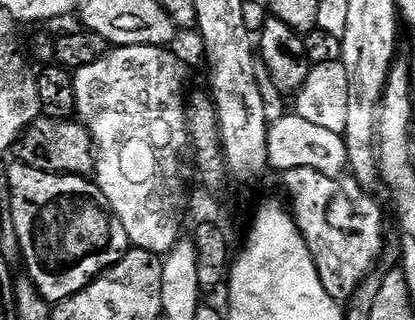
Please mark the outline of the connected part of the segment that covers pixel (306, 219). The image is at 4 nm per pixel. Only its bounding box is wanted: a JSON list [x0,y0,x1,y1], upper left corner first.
[283,169,384,301]

